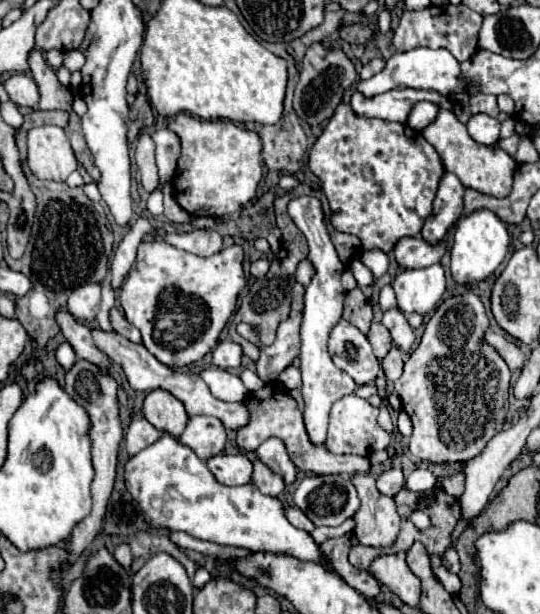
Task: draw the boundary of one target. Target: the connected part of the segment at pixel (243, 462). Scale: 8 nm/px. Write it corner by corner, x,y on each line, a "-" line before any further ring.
218,454
206,464
214,478
226,486
244,486
252,482
252,462
244,454

